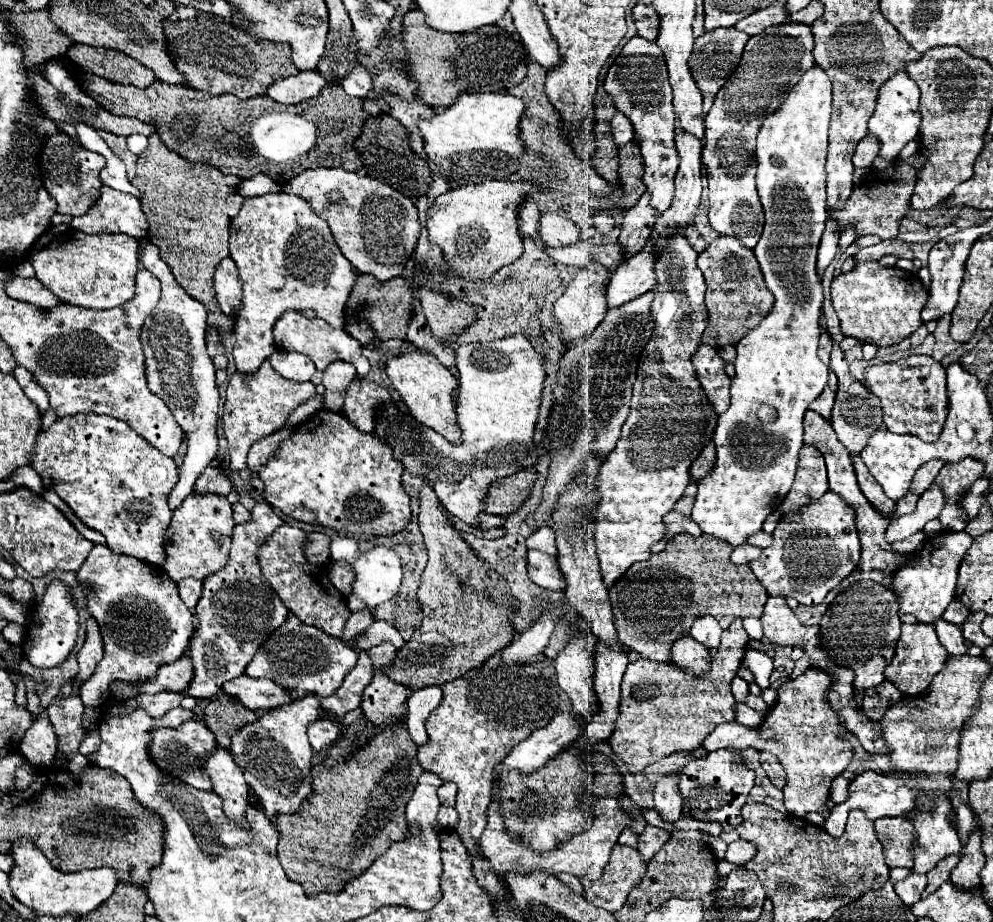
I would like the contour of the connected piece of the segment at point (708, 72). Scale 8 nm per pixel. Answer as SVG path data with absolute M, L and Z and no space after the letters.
M715 29L701 35L701 53L693 53L689 67L703 93L717 93L741 61L749 35L737 29Z

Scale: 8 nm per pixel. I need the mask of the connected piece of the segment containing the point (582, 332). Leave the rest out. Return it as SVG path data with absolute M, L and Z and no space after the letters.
M591 259L591 263L587 267L583 267L583 269L577 271L577 275L573 277L573 281L567 285L565 293L555 301L553 315L563 325L563 339L567 343L573 343L579 337L591 335L595 331L595 327L603 321L603 317L607 313L605 289L607 289L609 277L611 277L611 271L607 267L603 267L603 265L599 265L595 259Z

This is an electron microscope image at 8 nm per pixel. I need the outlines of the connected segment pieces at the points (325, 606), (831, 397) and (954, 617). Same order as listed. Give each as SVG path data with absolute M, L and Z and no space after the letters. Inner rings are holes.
M281 525L277 527L257 549L257 559L261 565L261 571L265 579L271 583L271 587L281 597L283 605L295 613L303 623L313 625L321 631L325 631L331 637L341 637L343 625L347 617L351 615L345 595L335 589L335 585L329 581L329 575L323 565L311 565L303 553L303 537L307 533L301 527Z
M827 385L827 389L813 401L809 409L813 409L813 411L817 411L823 419L829 419L831 417L832 407L835 402L835 387L831 387L831 385Z
M953 599L953 601L949 603L949 607L947 607L947 611L943 613L943 619L945 619L947 623L953 623L953 625L963 625L963 621L967 619L967 615L969 615L967 607L963 607L961 601Z

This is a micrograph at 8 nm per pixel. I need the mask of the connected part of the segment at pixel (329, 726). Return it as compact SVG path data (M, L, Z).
M321 719L311 723L311 727L307 729L309 735L309 743L315 751L321 751L327 745L333 745L341 733L343 733L345 725L341 721L329 721L329 719Z

